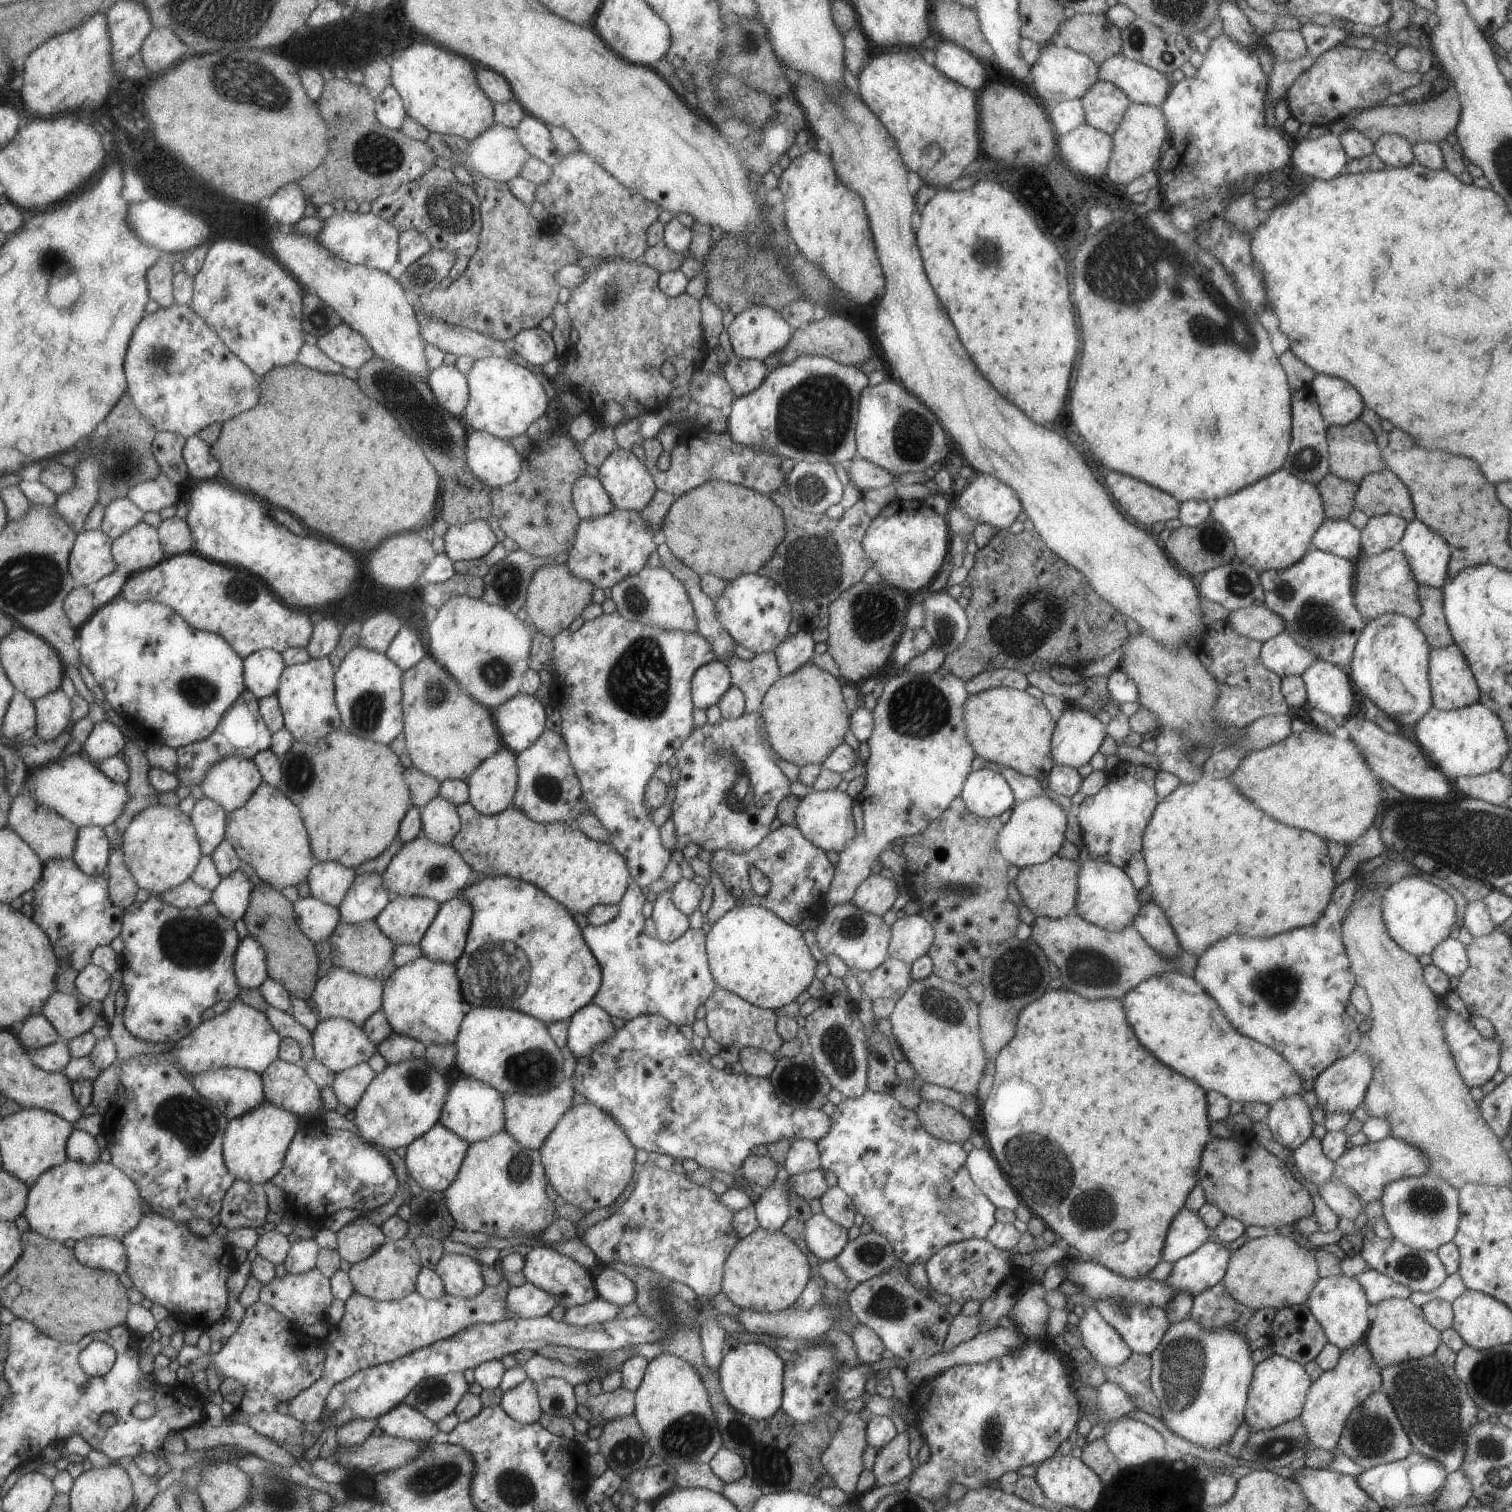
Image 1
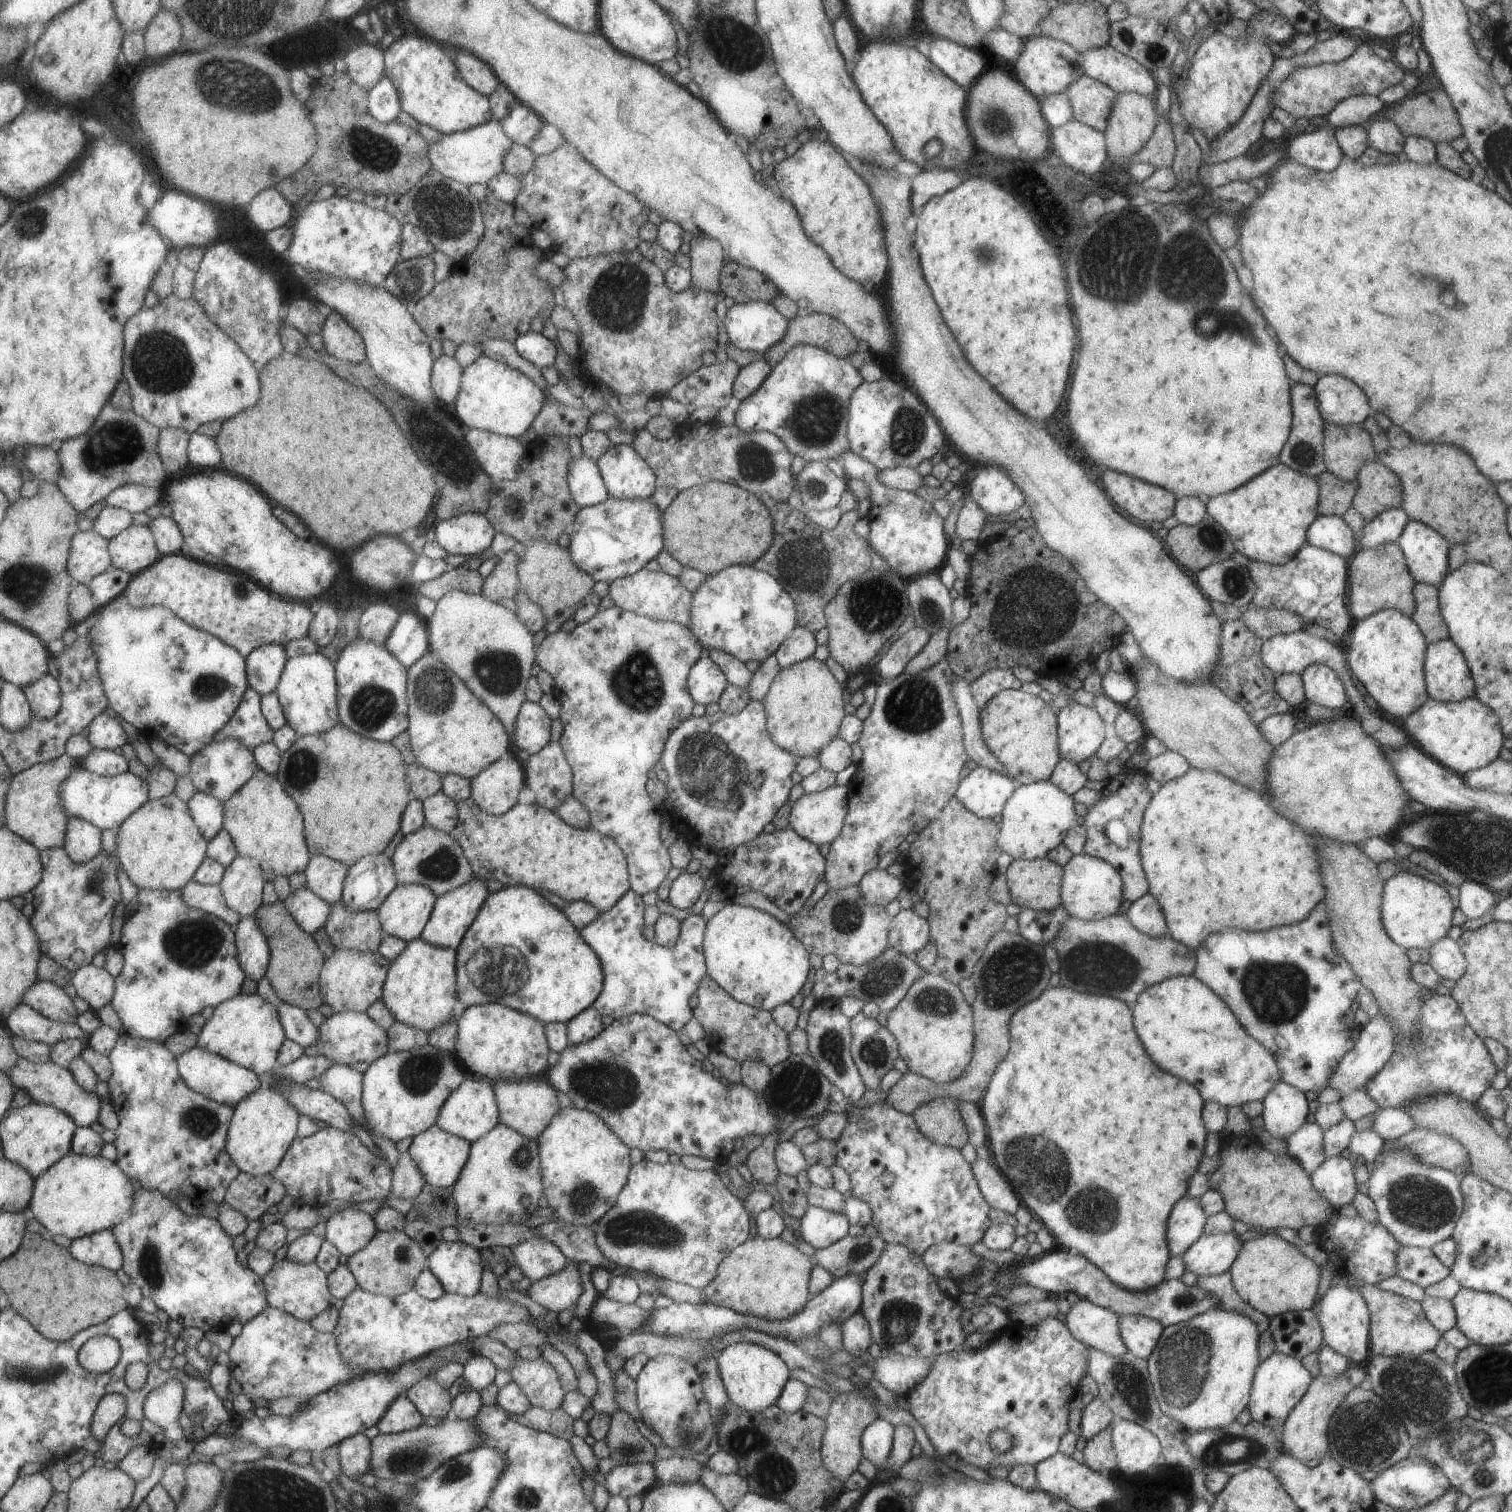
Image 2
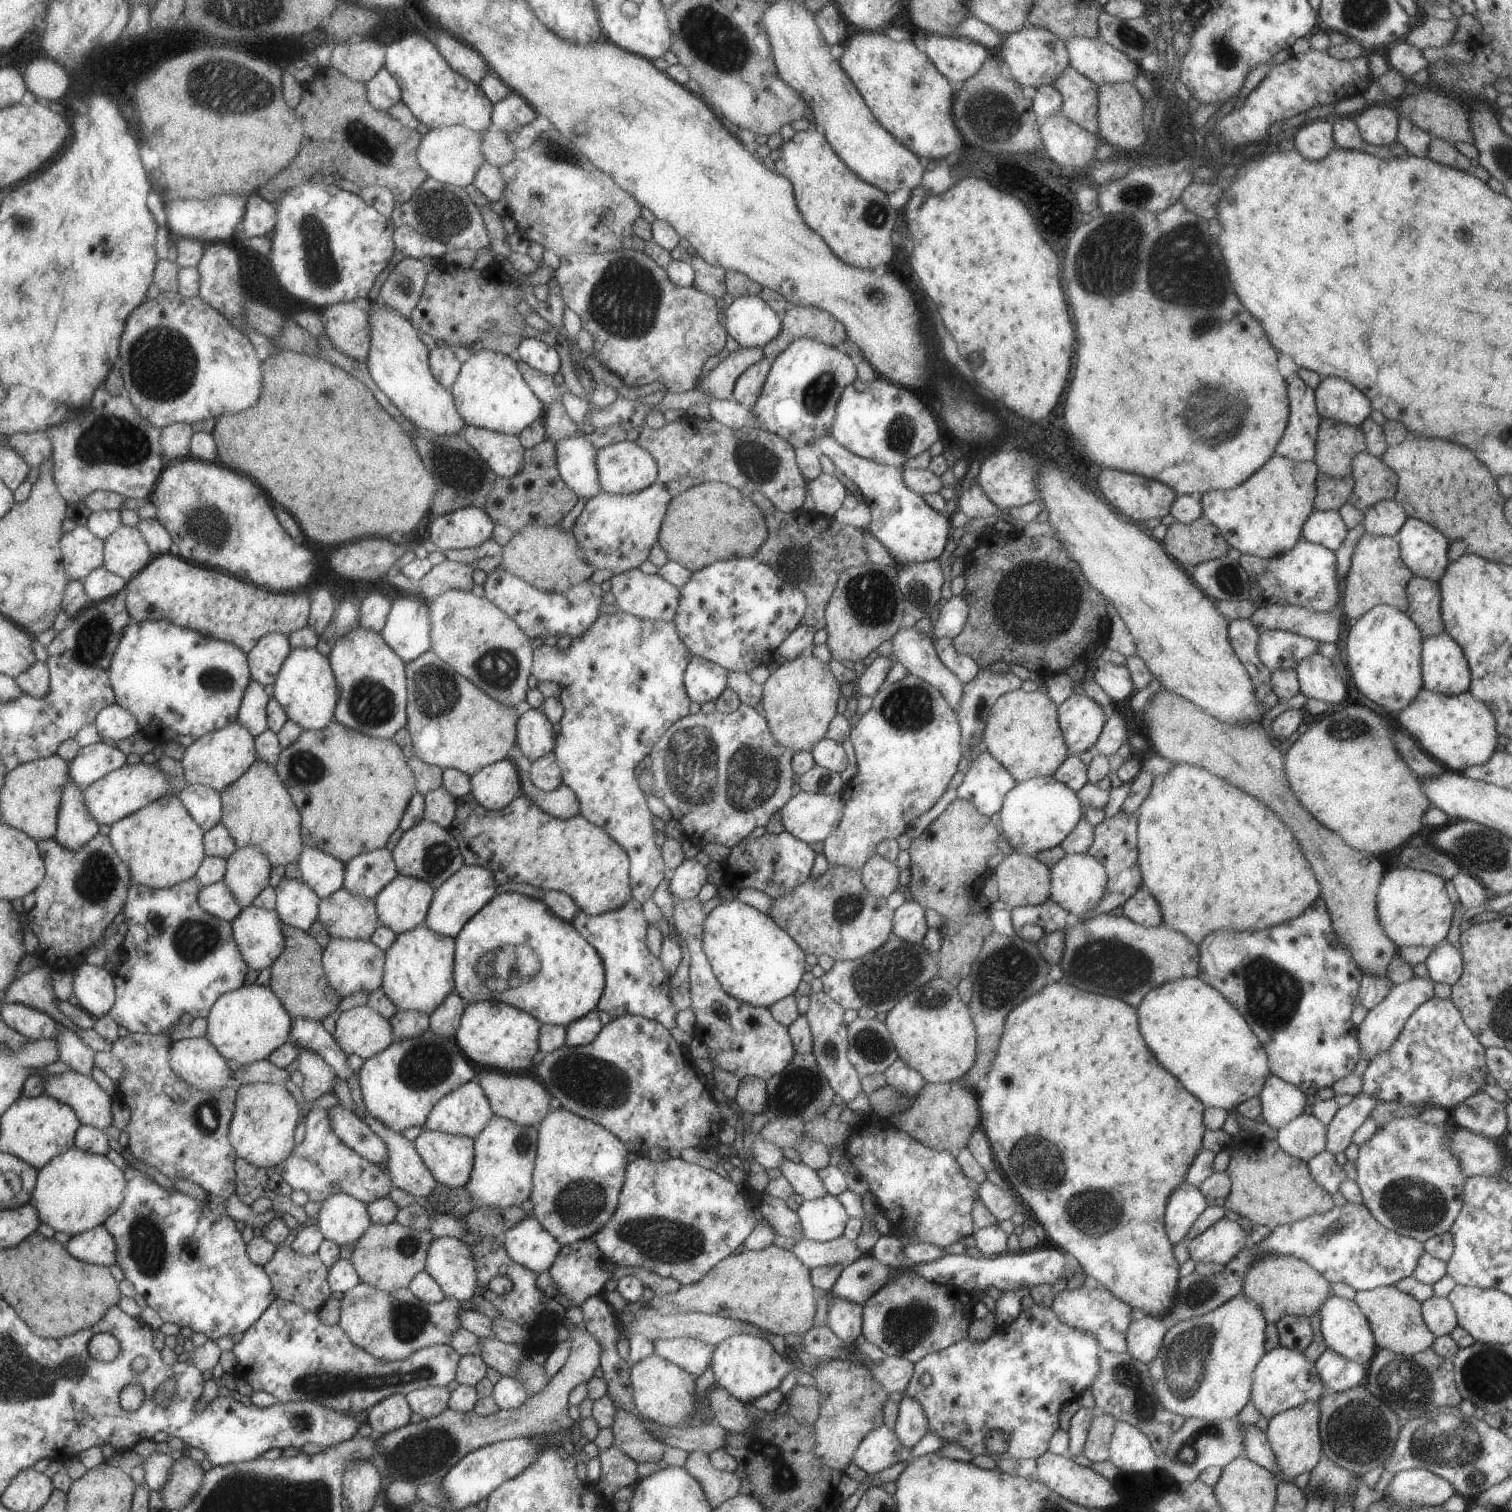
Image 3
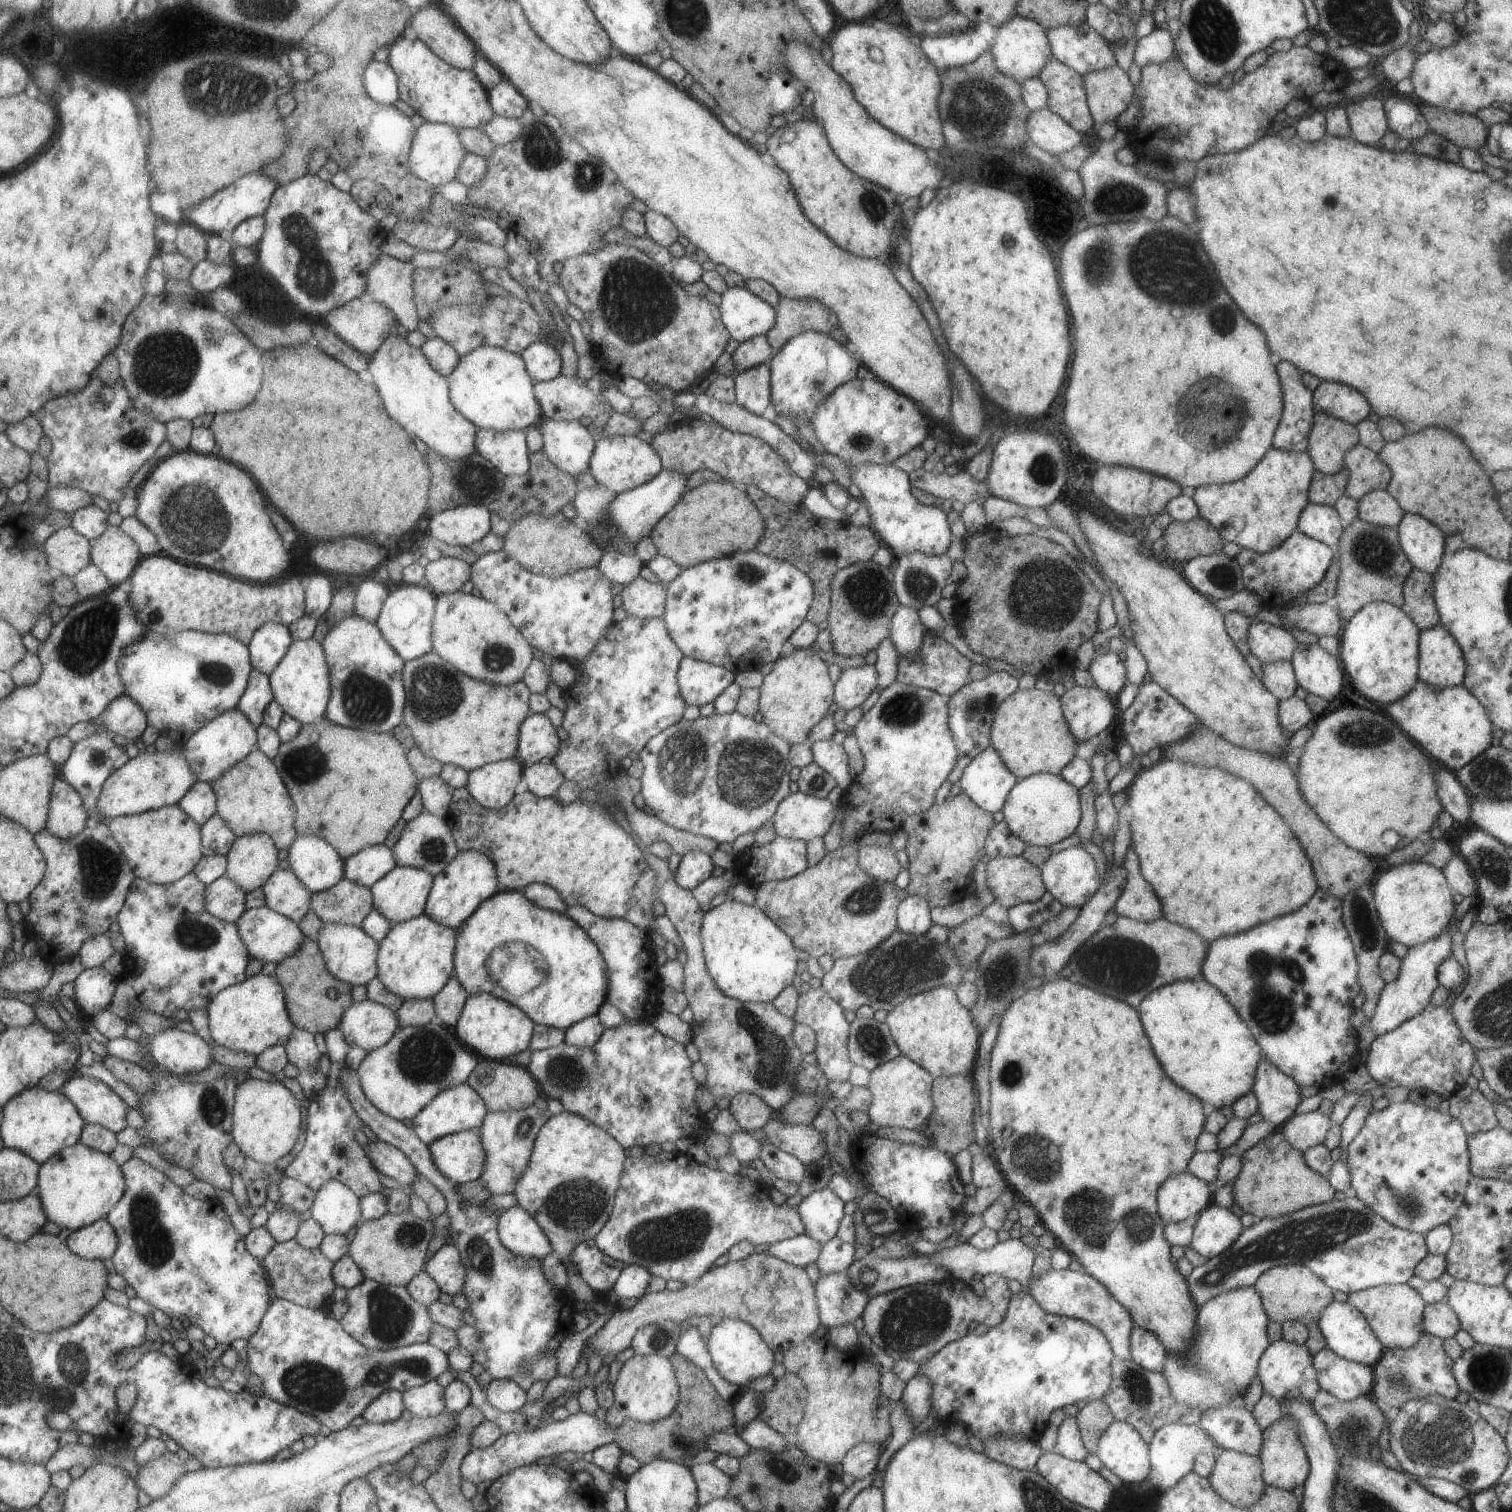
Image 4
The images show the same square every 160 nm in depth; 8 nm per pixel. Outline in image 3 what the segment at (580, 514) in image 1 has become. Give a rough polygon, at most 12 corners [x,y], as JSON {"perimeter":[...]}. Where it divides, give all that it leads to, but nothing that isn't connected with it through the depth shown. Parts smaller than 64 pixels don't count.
{"perimeter":[[584,434],[554,443],[561,480],[577,498],[601,492]]}

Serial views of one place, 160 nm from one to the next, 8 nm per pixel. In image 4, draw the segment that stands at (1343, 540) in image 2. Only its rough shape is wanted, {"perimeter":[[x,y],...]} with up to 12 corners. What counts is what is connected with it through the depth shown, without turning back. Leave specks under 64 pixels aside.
{"perimeter":[[1307,503],[1298,531],[1336,548],[1343,528],[1329,505]]}

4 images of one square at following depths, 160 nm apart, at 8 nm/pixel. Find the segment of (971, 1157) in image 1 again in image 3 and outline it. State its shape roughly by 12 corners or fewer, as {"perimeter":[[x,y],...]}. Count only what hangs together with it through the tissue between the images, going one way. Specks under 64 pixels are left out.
{"perimeter":[[984,1177],[978,1199],[996,1218],[1009,1219],[1023,1207],[1011,1191]]}

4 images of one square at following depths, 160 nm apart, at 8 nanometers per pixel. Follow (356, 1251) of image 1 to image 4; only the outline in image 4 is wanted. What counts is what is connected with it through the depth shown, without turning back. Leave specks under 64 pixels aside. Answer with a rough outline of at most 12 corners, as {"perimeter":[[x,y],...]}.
{"perimeter":[[336,1180],[316,1190],[310,1216],[325,1235],[362,1222],[360,1198]]}

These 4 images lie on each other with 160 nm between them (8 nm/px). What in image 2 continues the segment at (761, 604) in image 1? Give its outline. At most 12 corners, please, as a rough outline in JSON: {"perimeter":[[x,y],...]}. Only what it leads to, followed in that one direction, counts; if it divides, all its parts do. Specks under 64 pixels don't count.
{"perimeter":[[729,565],[693,592],[705,650],[759,663],[795,626],[776,578]]}

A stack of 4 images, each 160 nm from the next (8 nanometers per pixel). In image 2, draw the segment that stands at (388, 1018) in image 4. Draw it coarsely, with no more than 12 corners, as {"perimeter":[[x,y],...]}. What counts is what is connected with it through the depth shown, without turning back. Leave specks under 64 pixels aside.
{"perimeter":[[332,1013],[305,1055],[338,1065],[389,1052],[386,1031],[366,1013]]}

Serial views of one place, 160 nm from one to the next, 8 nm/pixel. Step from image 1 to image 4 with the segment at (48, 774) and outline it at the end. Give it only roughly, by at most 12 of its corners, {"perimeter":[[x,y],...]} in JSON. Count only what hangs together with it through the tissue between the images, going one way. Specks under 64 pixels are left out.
{"perimeter":[[181,746],[138,753],[109,774],[105,817],[177,801],[195,782]]}

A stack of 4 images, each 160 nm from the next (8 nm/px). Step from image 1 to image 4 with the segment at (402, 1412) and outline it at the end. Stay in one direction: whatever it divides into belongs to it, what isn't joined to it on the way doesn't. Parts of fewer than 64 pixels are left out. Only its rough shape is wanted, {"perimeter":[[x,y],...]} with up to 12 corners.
{"perimeter":[[388,1390],[374,1398],[361,1416],[366,1423],[399,1418],[402,1393]]}

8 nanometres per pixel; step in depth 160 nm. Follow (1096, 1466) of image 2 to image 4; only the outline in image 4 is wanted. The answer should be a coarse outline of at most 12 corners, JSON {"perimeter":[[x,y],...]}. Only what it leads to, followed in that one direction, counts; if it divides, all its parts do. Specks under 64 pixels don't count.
{"perimeter":[[1101,1400],[1076,1414],[1083,1446],[1097,1450],[1098,1438],[1114,1421]]}

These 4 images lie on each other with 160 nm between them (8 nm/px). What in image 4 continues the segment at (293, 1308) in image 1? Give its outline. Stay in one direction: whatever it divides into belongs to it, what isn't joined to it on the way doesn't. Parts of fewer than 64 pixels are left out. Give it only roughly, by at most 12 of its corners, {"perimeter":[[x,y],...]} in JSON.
{"perimeter":[[275,1243],[260,1263],[273,1297],[322,1310],[336,1284],[318,1248]]}

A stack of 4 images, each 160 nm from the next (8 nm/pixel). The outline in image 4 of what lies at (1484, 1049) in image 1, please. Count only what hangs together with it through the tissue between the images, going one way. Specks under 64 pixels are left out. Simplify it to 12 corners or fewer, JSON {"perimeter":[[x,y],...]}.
{"perimeter":[[1445,1004],[1376,1035],[1363,1063],[1383,1088],[1447,1101],[1475,1050]]}

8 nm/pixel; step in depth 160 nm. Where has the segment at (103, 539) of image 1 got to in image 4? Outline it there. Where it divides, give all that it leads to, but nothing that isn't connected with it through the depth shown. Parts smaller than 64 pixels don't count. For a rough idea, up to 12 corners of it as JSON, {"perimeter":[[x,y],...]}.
{"perimeter":[[73,525],[45,542],[56,573],[74,577],[93,564],[93,541]]}

